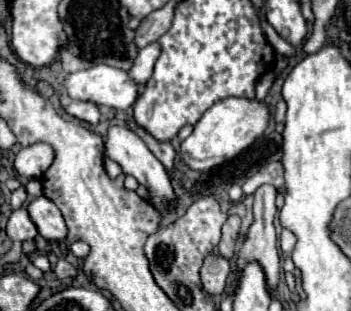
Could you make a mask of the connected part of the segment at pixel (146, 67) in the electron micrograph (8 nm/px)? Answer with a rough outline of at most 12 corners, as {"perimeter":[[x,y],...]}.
{"perimeter":[[150,43],[138,51],[128,75],[138,87],[146,85],[160,45]]}

